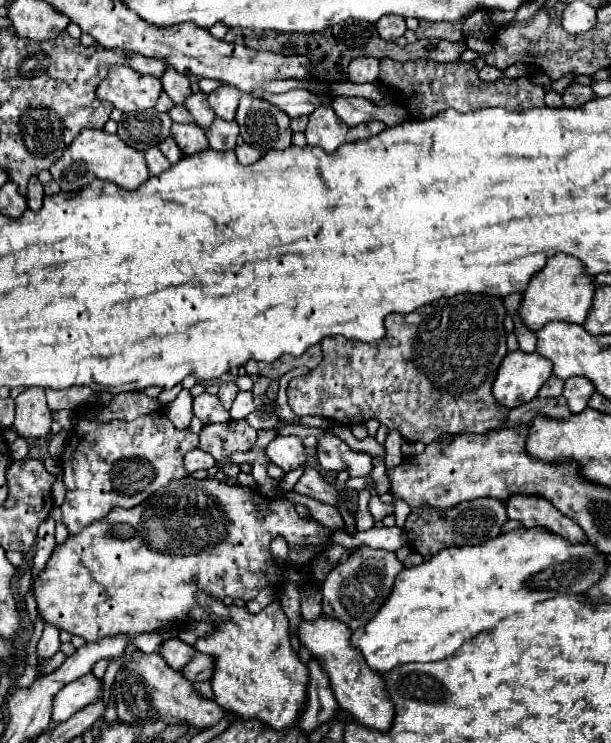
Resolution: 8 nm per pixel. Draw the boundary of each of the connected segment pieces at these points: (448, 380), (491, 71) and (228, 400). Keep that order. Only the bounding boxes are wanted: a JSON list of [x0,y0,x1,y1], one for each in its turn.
[[288,295,510,443],[480,65,504,83],[218,381,238,411]]

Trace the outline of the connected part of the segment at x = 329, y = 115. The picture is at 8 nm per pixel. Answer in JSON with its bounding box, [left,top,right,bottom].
[304,103,348,153]

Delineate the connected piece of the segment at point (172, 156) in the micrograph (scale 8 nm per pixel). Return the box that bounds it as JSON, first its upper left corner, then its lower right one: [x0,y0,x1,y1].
[160,137,182,165]

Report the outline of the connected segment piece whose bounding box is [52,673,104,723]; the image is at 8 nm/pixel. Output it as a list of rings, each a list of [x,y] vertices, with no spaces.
[[[94,673],[78,677],[76,681],[68,683],[64,689],[60,689],[56,693],[52,721],[56,721],[56,723],[66,721],[74,713],[84,709],[86,705],[102,701],[102,697],[104,697],[104,681],[102,679],[98,679]]]

